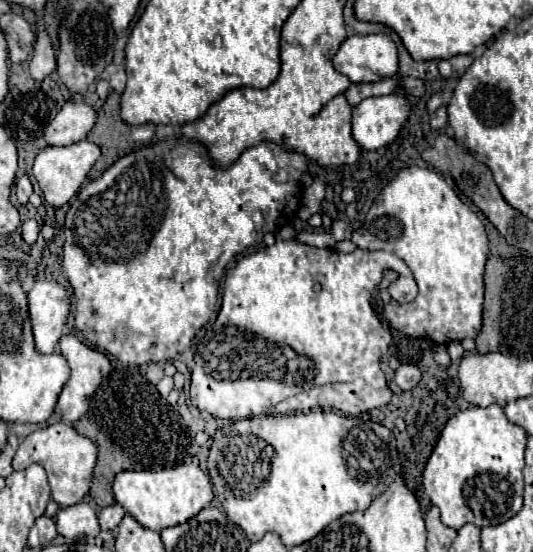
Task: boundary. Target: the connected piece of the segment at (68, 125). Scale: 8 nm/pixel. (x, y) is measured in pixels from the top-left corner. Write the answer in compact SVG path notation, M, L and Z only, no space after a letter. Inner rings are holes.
M67 100L45 130L45 140L49 146L69 146L77 140L87 138L93 124L97 122L97 112L91 104Z

